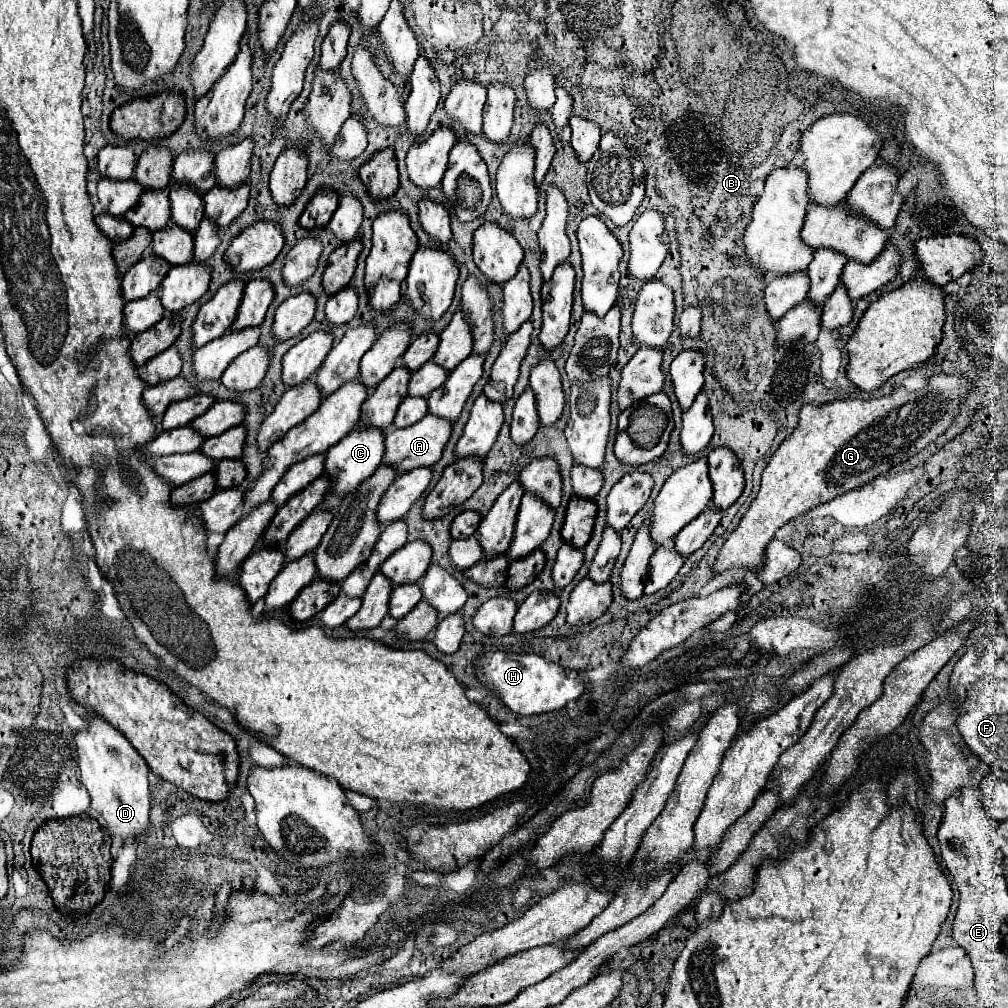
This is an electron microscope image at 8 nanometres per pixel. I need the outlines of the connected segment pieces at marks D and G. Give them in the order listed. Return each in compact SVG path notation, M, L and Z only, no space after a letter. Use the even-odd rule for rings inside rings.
M91 711L87 713L87 717L93 717L91 721L87 721L89 731L77 733L75 743L79 753L81 783L89 791L91 809L101 815L113 839L121 839L121 843L127 843L131 839L147 837L151 827L151 791L147 779L149 767L145 759L135 751L135 747L113 725Z
M933 375L919 391L899 387L879 399L845 399L827 403L825 407L801 407L799 425L769 459L761 475L761 489L751 501L741 523L723 543L711 567L713 575L733 569L739 571L741 577L735 575L731 585L743 585L743 577L749 571L759 571L763 567L765 547L781 525L809 509L815 509L817 505L833 501L837 495L873 481L877 475L887 473L891 467L919 453L915 447L911 449L911 445L917 439L917 431L925 431L925 425L931 425L929 421L933 421L925 419L925 415L931 415L931 393L957 397L959 409L959 403L965 399L969 389L971 381L965 377Z

